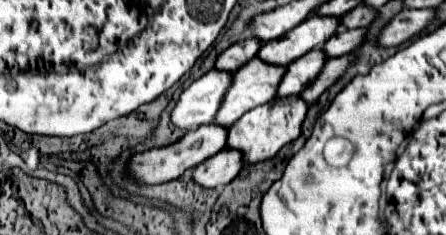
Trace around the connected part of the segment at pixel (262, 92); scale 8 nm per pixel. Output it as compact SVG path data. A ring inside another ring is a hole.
M251 58L251 62L247 62L233 74L231 86L223 96L213 124L229 128L231 122L239 120L247 110L273 100L283 72L285 66L271 66L261 62L259 58Z

